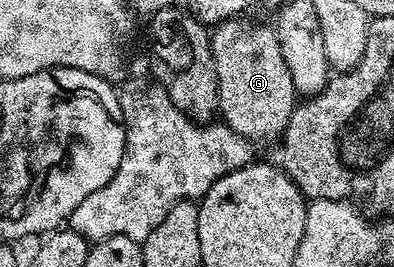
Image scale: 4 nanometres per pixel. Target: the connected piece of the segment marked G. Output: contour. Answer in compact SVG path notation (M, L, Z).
M232 19L218 24L212 30L213 58L217 67L217 108L219 117L224 124L229 126L241 137L251 142L260 141L276 142L289 126L289 120L294 109L299 104L299 94L295 83L291 83L291 71L287 71L287 59L283 59L283 47L279 47L277 30L272 24L252 25L245 19Z

